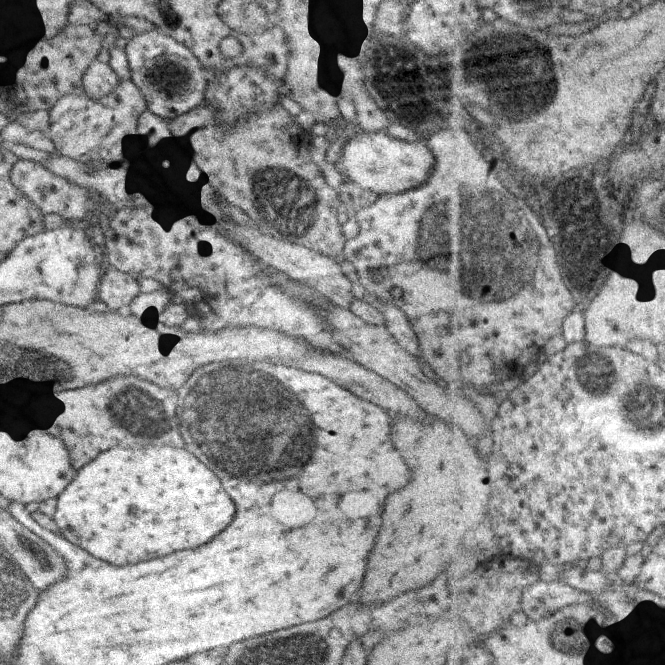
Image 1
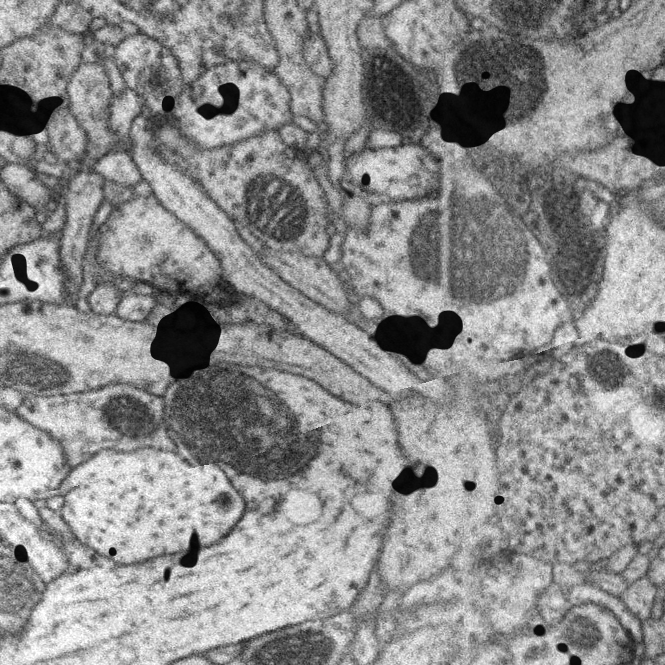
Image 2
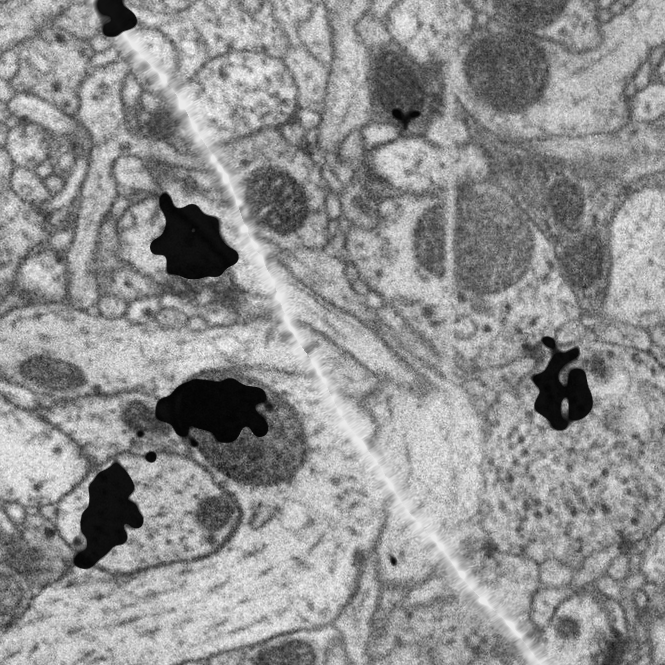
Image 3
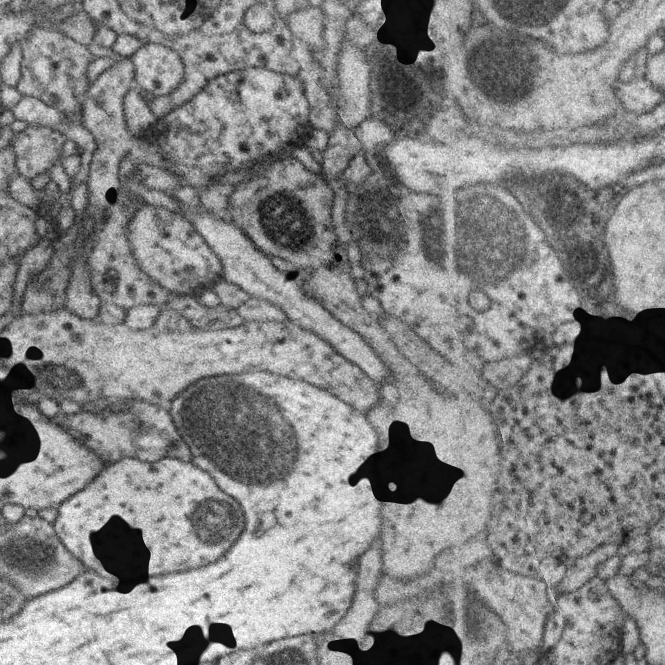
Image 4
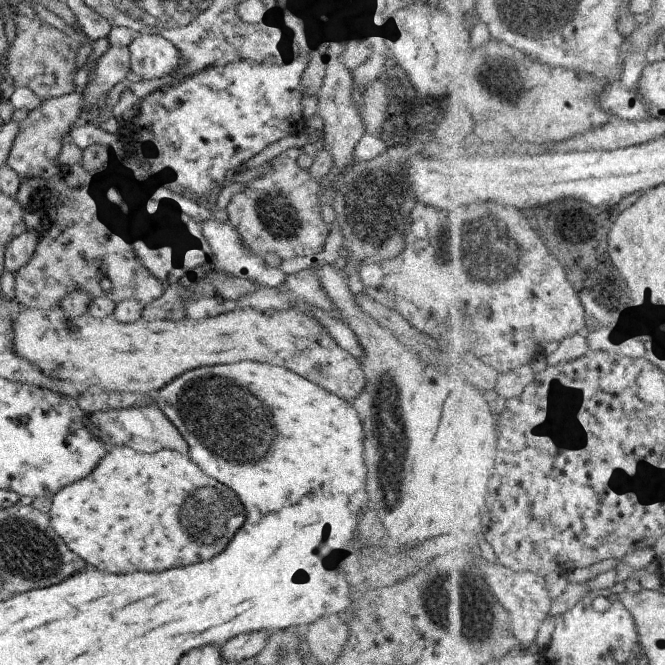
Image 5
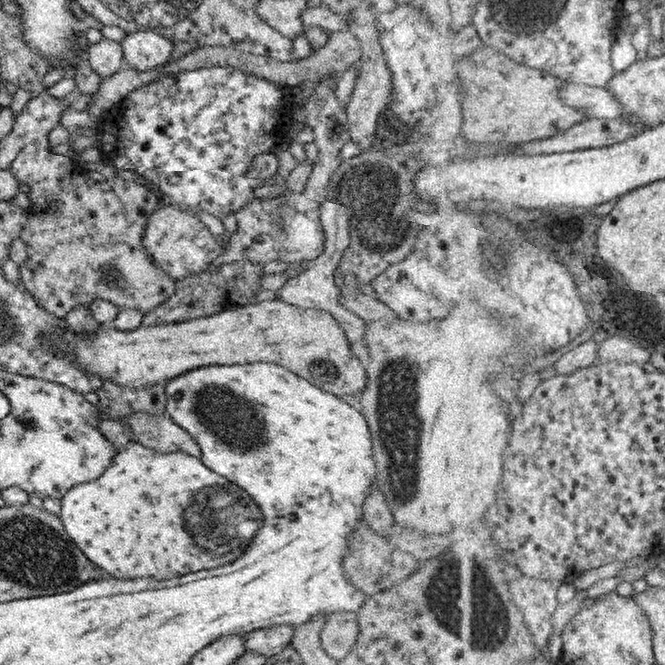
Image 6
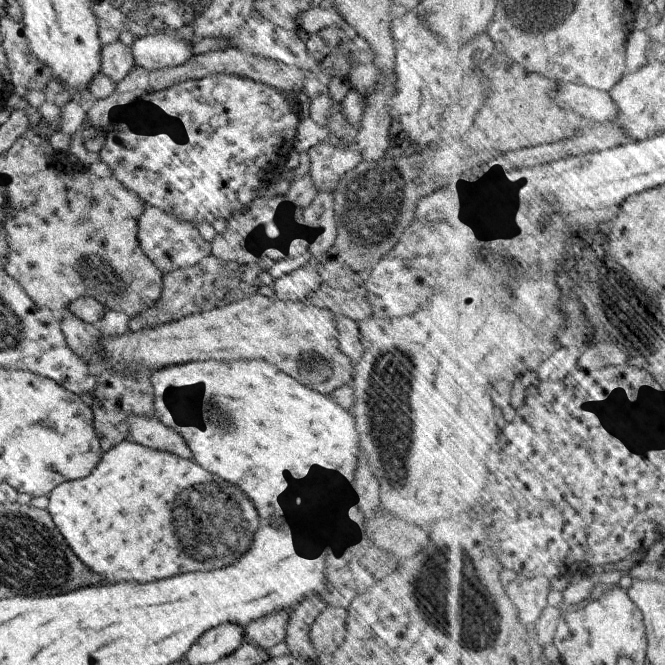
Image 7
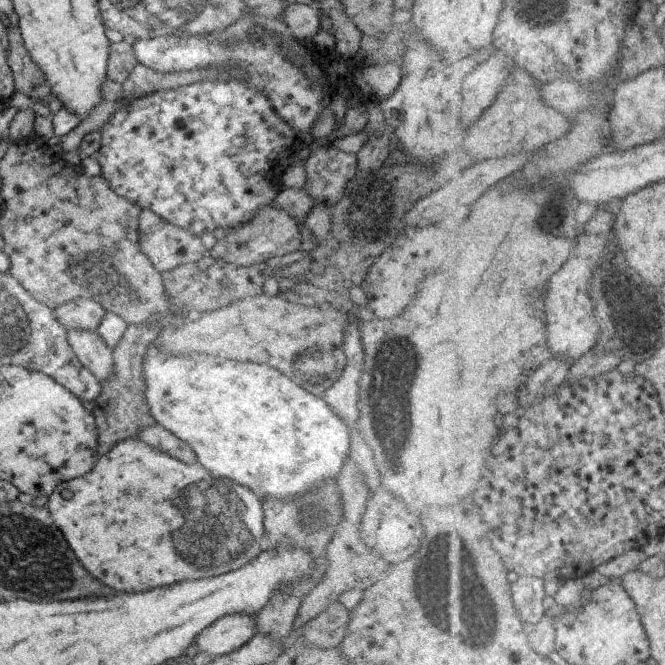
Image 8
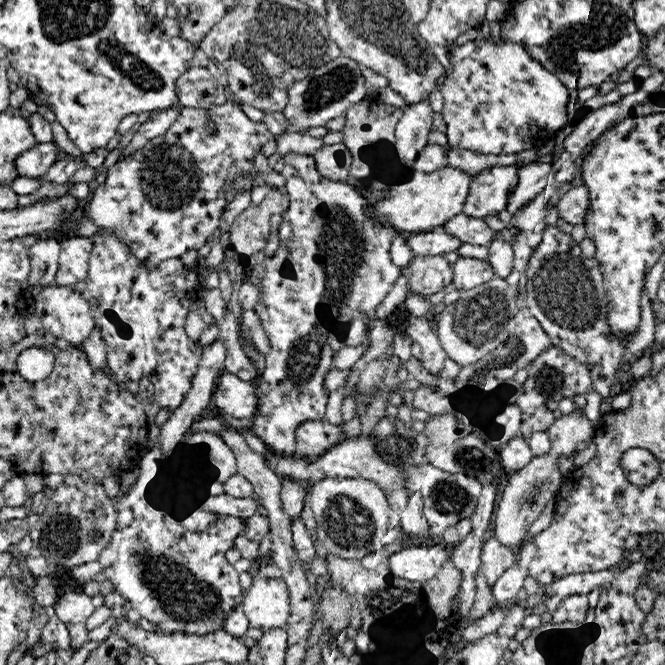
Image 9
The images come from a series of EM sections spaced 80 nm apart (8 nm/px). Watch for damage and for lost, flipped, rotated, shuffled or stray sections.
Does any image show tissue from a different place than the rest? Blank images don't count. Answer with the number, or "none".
9

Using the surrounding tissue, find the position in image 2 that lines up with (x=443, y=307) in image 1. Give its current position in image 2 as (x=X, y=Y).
(x=433, y=310)

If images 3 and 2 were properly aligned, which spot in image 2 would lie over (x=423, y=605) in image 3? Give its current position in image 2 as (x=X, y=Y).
(x=429, y=596)

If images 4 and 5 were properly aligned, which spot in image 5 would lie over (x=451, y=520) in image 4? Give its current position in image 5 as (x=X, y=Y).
(x=446, y=510)

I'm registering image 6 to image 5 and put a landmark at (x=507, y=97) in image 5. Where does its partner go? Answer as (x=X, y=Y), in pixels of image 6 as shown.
(x=496, y=94)

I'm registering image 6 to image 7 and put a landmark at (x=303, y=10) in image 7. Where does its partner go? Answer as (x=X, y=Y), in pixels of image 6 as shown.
(x=292, y=7)

